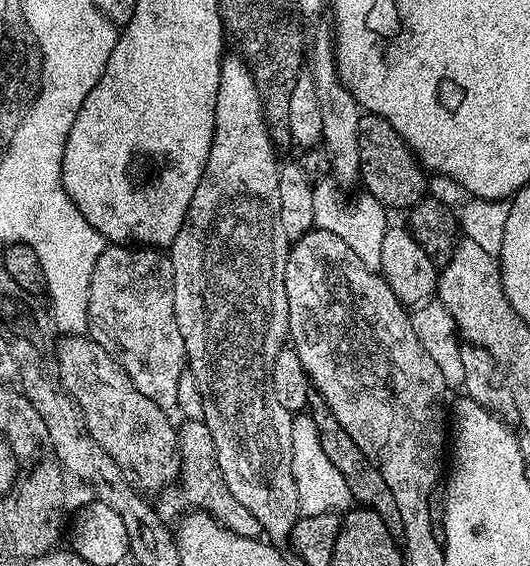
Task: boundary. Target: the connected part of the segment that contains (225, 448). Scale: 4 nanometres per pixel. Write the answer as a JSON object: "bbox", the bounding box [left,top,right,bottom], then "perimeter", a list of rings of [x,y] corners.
{"bbox":[168,55,300,541],"perimeter":[[[223,55],[220,66],[220,86],[216,94],[216,114],[214,115],[214,133],[212,146],[208,154],[208,162],[204,166],[204,174],[196,186],[196,194],[192,194],[192,202],[184,222],[180,226],[180,234],[176,234],[174,241],[168,245],[168,255],[172,262],[172,278],[174,279],[174,313],[176,326],[180,326],[180,338],[184,338],[186,347],[186,362],[188,371],[196,378],[196,386],[200,390],[202,399],[202,419],[212,434],[212,442],[216,442],[216,458],[222,471],[224,482],[228,490],[232,490],[232,498],[241,502],[250,511],[252,518],[260,522],[262,532],[271,541],[289,541],[290,533],[300,517],[298,510],[298,495],[294,481],[294,467],[292,466],[292,422],[294,416],[280,402],[276,402],[274,393],[270,391],[270,366],[276,354],[283,348],[288,340],[288,297],[285,293],[284,272],[286,259],[292,242],[284,234],[284,226],[280,226],[280,182],[278,169],[280,160],[274,157],[275,141],[266,127],[266,113],[260,102],[260,94],[256,90],[256,82],[250,73],[241,55]]]}

